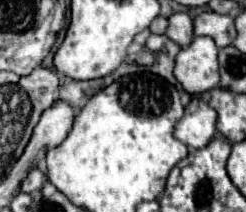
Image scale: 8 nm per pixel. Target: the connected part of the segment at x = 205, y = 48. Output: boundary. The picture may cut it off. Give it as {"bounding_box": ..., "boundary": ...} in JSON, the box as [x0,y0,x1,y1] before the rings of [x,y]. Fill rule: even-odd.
{"bounding_box":[175,36,219,94],"boundary":[[[195,36],[187,48],[181,48],[175,60],[175,78],[189,94],[201,94],[217,86],[219,64],[213,38]]]}

